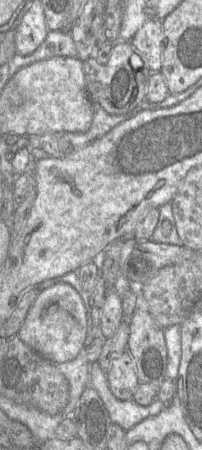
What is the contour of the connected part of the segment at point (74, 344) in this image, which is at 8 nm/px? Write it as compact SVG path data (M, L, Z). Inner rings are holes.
M56 283L39 290L28 310L17 336L36 353L53 364L61 364L76 358L88 333L88 314L80 294L67 283Z

